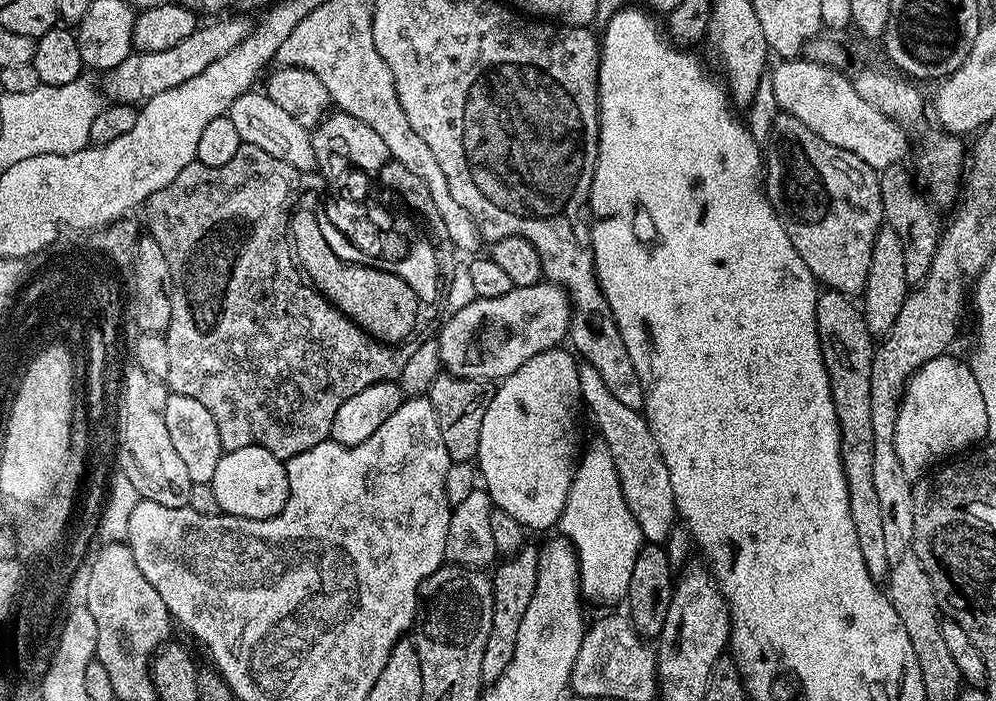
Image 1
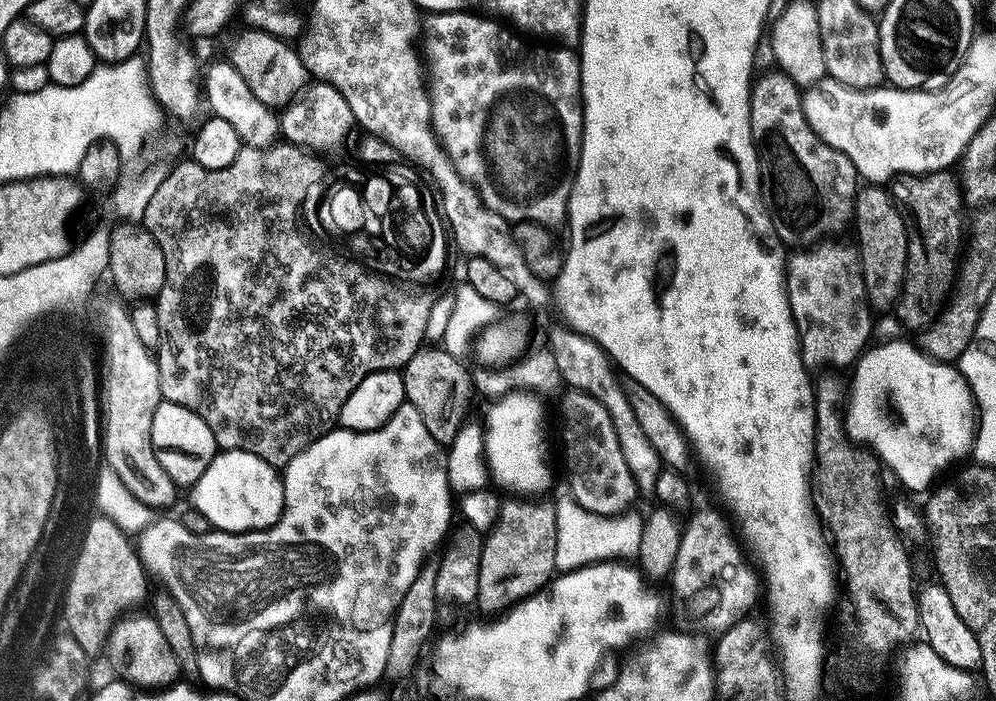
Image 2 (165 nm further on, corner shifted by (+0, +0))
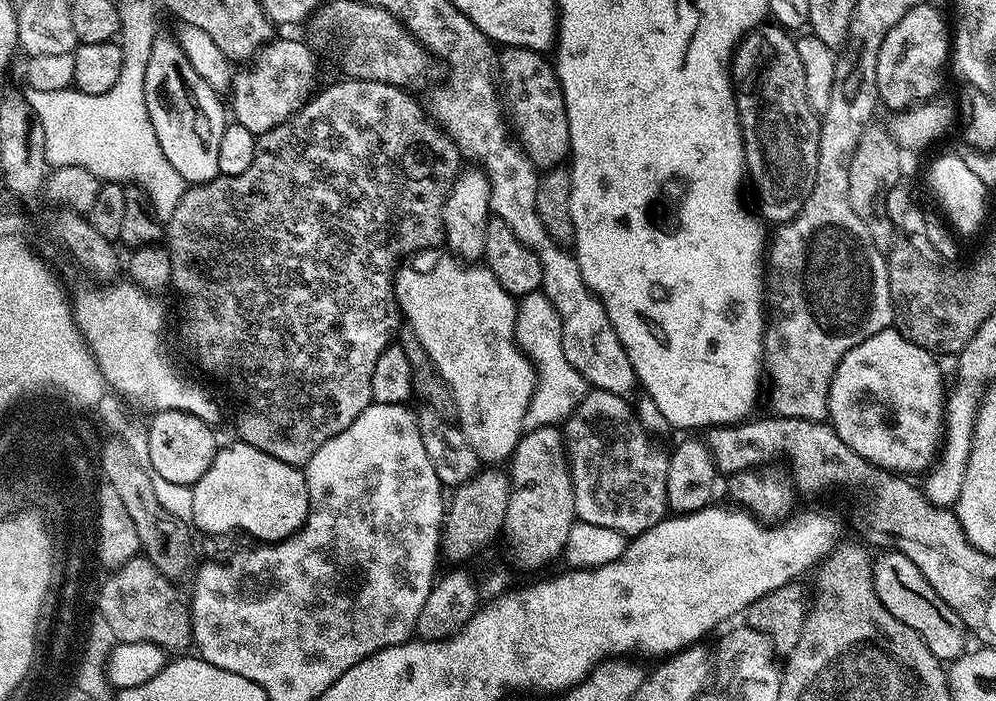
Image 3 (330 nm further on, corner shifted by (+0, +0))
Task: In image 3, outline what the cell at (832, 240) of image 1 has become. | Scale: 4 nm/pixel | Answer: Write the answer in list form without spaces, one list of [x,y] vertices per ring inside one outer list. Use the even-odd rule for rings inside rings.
[[[775,22],[761,23],[737,44],[730,75],[740,113],[746,172],[751,183],[756,183],[760,199],[759,215],[772,226],[786,224],[800,213],[814,186],[820,141],[820,116],[808,105],[795,39]]]

